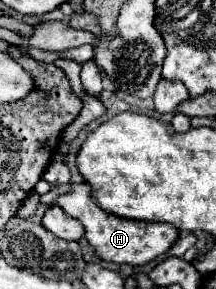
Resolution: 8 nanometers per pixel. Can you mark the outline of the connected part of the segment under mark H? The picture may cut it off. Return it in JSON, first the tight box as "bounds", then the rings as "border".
{"bounds":[57,183,179,265],"border":[[[79,183],[73,185],[73,189],[69,193],[65,193],[63,197],[57,199],[57,205],[71,217],[77,217],[81,221],[81,225],[85,227],[85,239],[93,245],[95,253],[105,259],[105,261],[113,261],[113,263],[127,263],[127,265],[145,265],[151,259],[163,255],[179,237],[179,231],[169,225],[169,223],[145,223],[145,221],[131,221],[131,219],[123,219],[117,215],[111,215],[107,211],[103,211],[95,199],[93,199],[93,191],[89,189],[89,183]]]}

